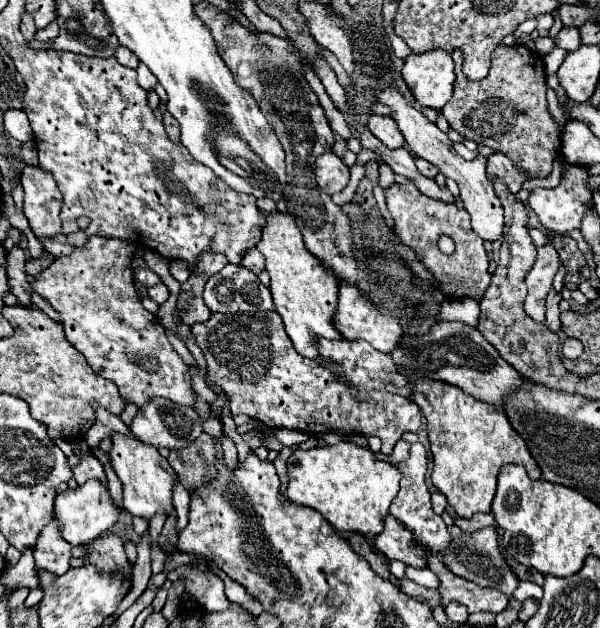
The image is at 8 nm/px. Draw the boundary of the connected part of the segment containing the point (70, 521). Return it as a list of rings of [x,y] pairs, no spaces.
[[[87,481],[83,487],[67,489],[55,497],[53,521],[57,523],[63,539],[71,545],[83,545],[99,539],[105,531],[113,527],[117,517],[119,517],[119,509],[113,505],[109,491],[97,481]]]

